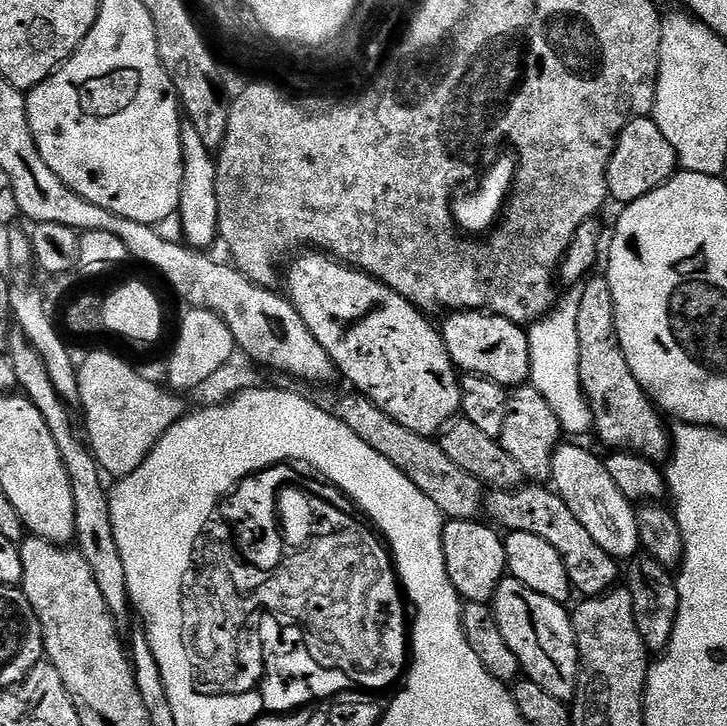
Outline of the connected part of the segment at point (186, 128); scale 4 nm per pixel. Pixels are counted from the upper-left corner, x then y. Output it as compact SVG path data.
M184 122L180 126L184 173L180 187L178 215L187 247L208 250L212 243L217 243L220 230L218 226L218 194L216 193L216 161L213 149L212 152L208 149L207 142L200 137L200 132L196 128L199 127L192 122Z

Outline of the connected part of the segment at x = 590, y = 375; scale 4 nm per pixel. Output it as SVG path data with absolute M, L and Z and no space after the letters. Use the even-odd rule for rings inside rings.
M593 275L591 278L583 281L582 287L579 289L582 294L582 302L578 302L578 346L580 347L580 385L584 391L584 396L588 400L588 405L592 411L592 423L594 425L595 435L600 435L600 440L604 444L609 444L607 447L612 450L627 450L649 458L657 458L669 451L670 448L670 432L669 429L664 429L665 417L658 411L655 403L648 399L648 394L638 381L634 378L634 374L630 370L630 366L626 362L626 354L622 354L622 346L618 342L618 334L616 333L616 319L614 318L614 294L610 290L610 282L607 275Z

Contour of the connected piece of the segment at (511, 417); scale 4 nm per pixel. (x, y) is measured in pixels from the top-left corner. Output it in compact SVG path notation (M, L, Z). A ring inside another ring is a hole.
M525 382L513 387L506 402L506 418L502 421L502 434L498 437L500 445L522 466L525 477L532 482L548 482L552 479L552 456L556 445L561 443L562 429L550 402L542 394Z

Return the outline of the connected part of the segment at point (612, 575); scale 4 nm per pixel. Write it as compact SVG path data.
M521 486L492 490L486 496L486 512L487 508L489 514L493 516L491 519L501 529L508 532L538 534L538 538L546 538L546 542L550 542L550 546L554 546L554 550L562 554L562 562L566 562L572 587L581 597L601 596L603 592L617 587L619 580L616 579L619 576L621 579L622 576L622 568L616 565L619 564L617 557L602 550L602 546L598 546L598 542L590 538L590 530L586 530L586 526L582 526L582 522L574 518L570 506L566 506L563 498L551 487Z

